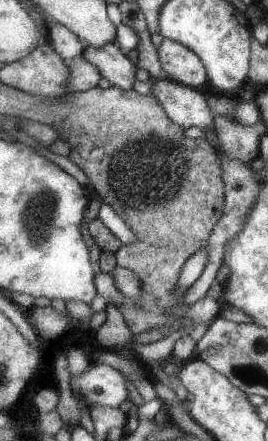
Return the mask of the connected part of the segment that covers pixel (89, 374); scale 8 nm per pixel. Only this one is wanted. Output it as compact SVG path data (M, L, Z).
M92 361L82 375L72 379L72 392L83 397L88 408L94 404L118 408L122 402L129 400L126 378L112 366Z

